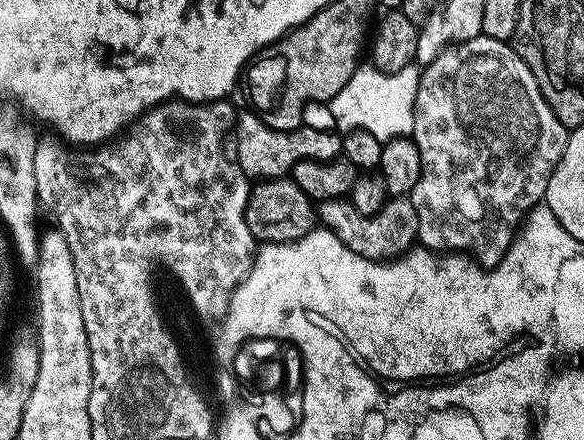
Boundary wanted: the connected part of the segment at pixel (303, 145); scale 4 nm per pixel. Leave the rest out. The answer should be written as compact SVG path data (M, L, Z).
M240 111L233 129L233 156L241 170L255 182L286 177L302 160L334 160L342 153L343 141L338 131L327 128L294 128L291 132L278 132L266 124L254 111Z

